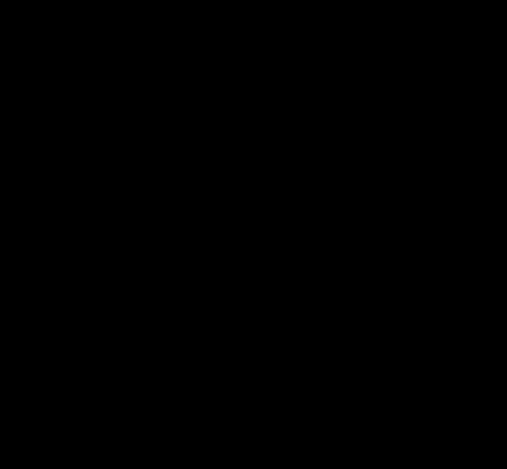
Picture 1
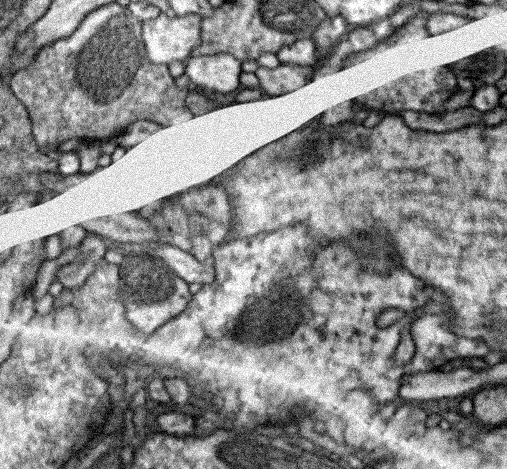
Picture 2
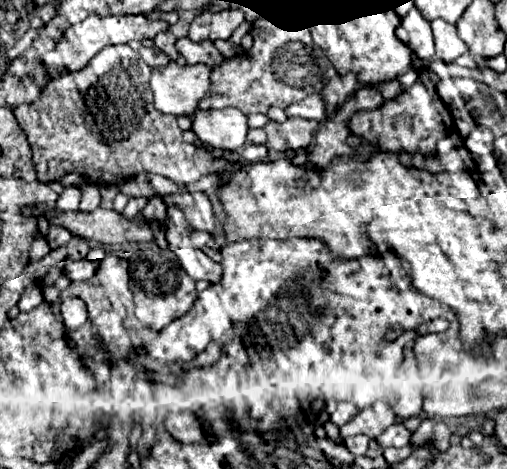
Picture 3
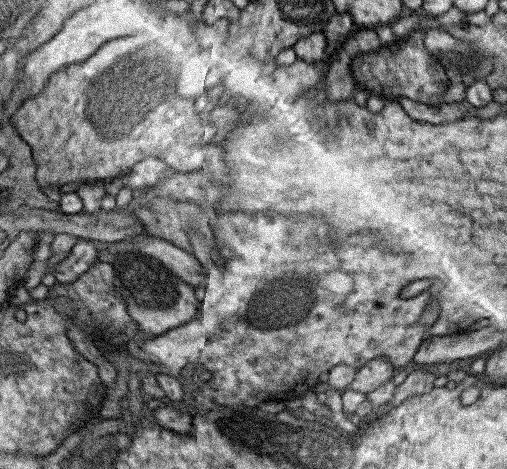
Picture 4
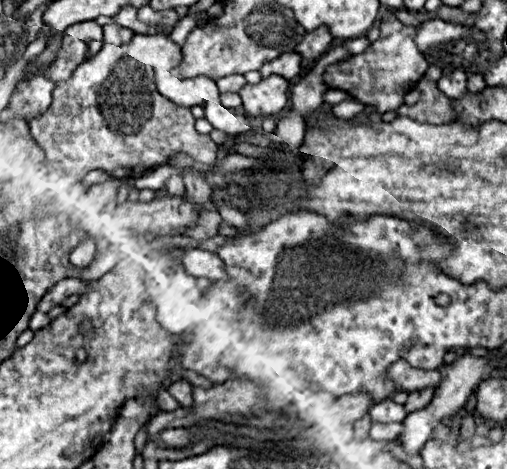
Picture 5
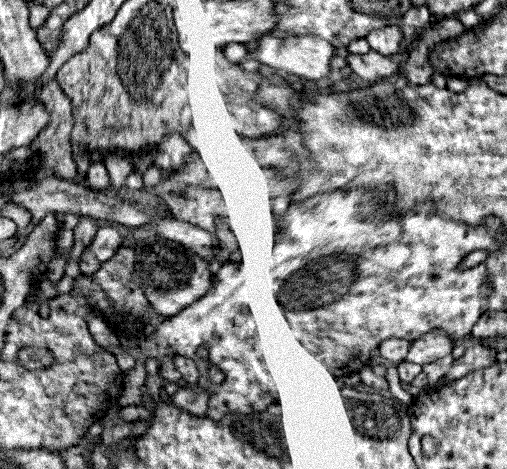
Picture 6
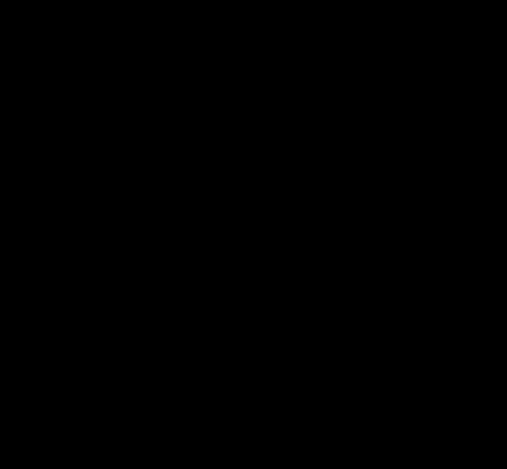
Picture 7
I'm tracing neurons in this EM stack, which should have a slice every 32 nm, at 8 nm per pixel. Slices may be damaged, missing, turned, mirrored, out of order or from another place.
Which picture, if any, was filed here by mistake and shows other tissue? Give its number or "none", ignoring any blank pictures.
none

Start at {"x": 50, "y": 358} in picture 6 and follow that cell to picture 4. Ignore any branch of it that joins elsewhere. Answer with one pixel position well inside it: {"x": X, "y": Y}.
{"x": 11, "y": 364}

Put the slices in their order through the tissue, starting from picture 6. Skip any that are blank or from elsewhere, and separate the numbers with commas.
6, 4, 2, 3, 5

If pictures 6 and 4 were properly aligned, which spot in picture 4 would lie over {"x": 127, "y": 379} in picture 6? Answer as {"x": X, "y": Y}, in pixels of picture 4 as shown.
{"x": 108, "y": 391}

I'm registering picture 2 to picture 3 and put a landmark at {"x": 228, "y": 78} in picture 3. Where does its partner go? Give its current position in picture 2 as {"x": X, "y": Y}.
{"x": 217, "y": 25}

